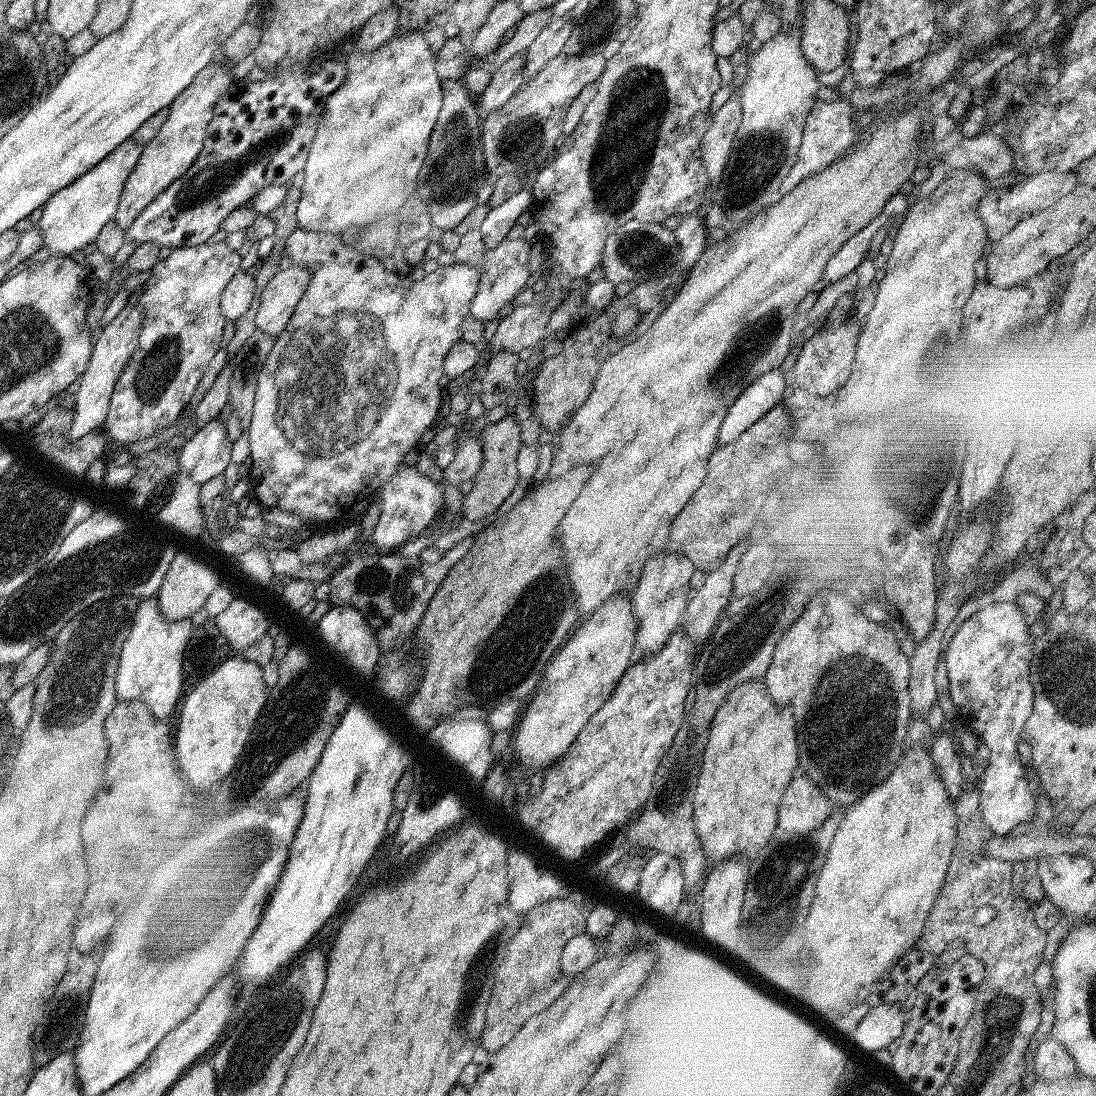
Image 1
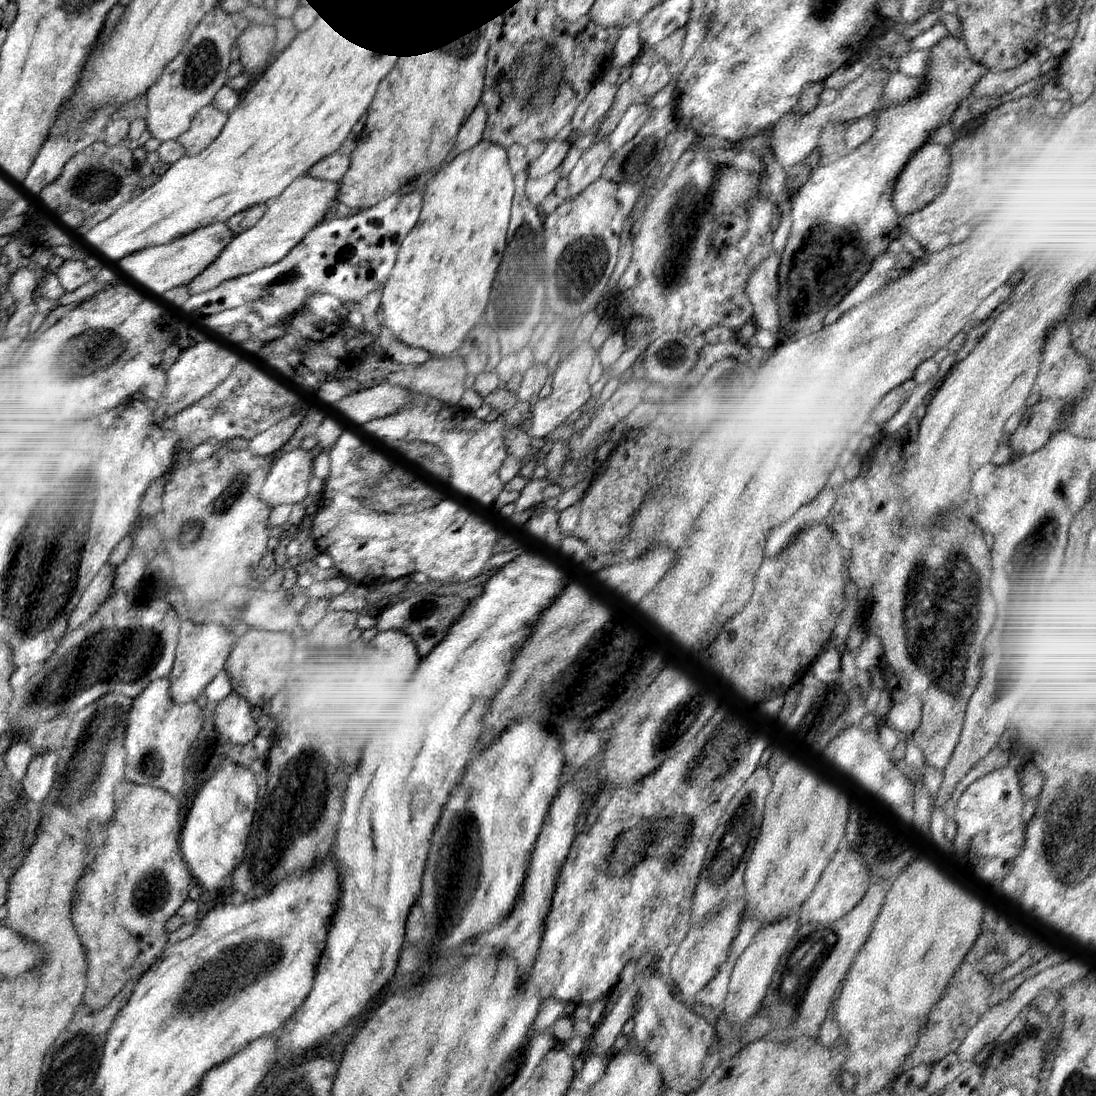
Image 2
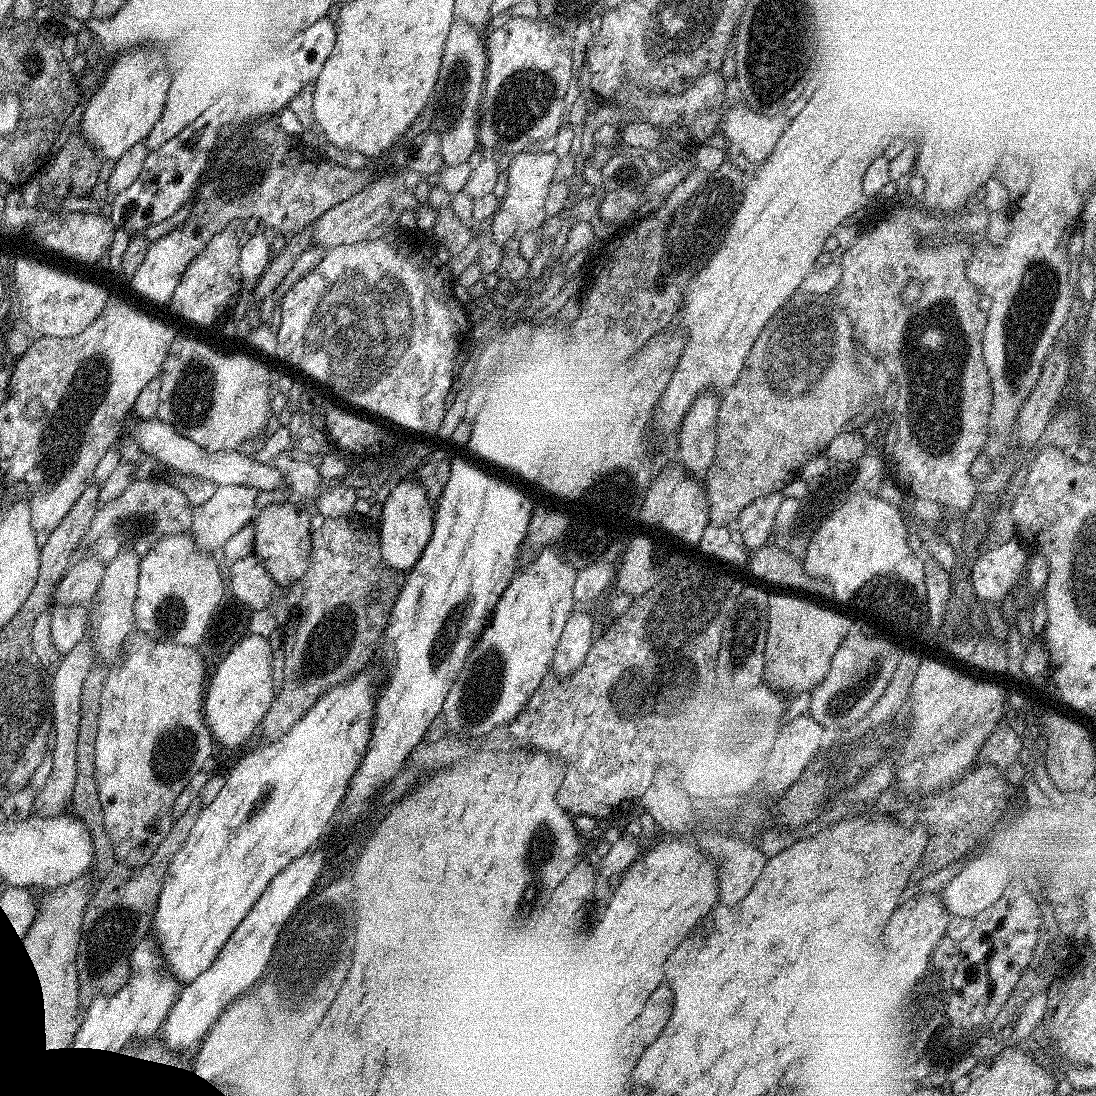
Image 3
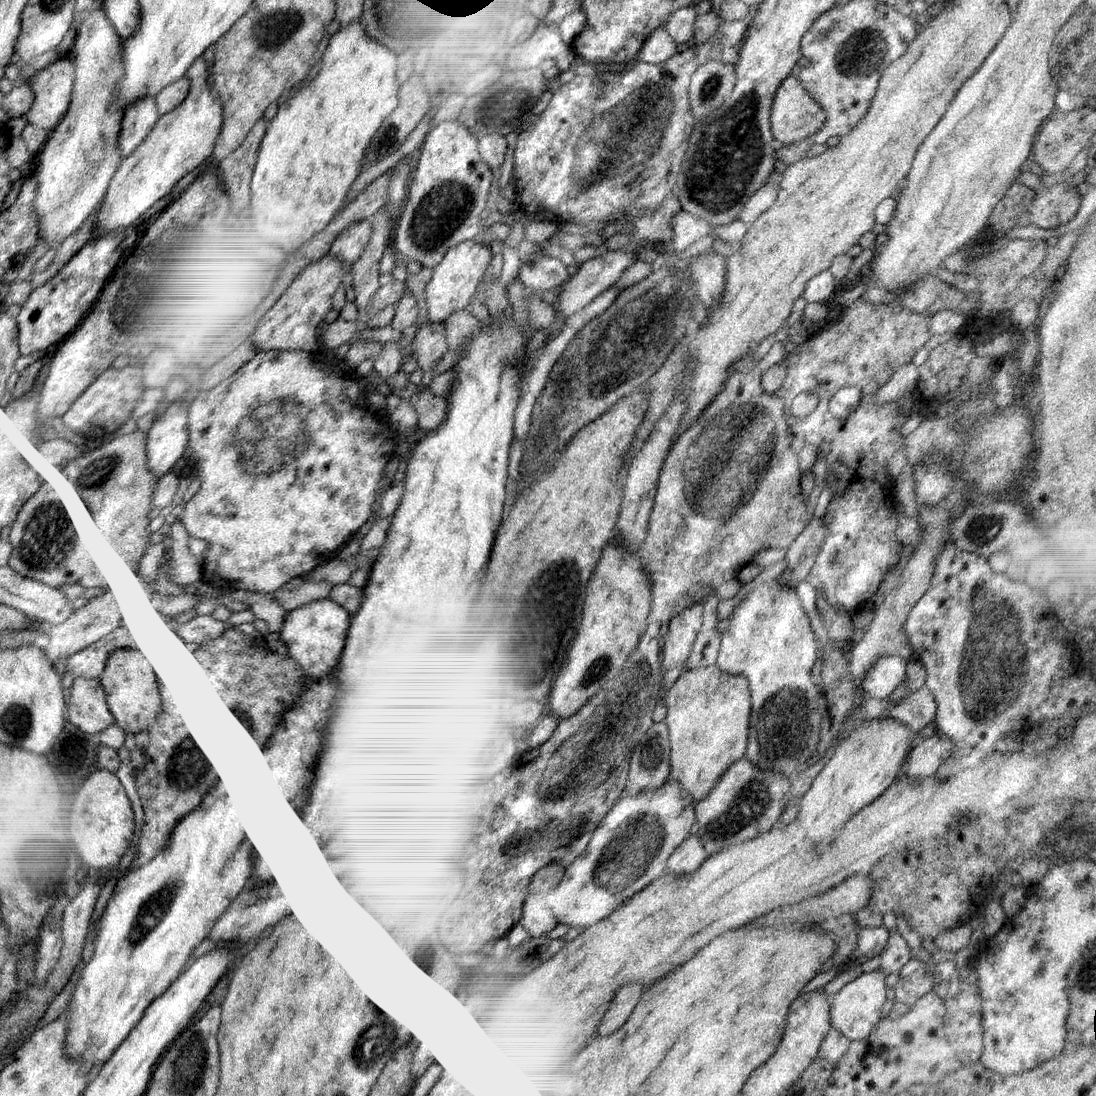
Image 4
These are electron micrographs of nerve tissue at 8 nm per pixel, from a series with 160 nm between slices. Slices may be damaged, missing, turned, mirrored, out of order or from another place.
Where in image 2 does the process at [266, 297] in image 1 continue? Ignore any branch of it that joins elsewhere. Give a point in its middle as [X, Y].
[373, 404]

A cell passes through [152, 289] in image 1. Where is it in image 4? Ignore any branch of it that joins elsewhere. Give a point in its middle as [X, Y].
[106, 405]

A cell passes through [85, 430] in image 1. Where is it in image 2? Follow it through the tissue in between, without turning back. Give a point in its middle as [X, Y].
[202, 367]

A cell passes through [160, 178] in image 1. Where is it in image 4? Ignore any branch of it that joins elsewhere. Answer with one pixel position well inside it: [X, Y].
[182, 139]

